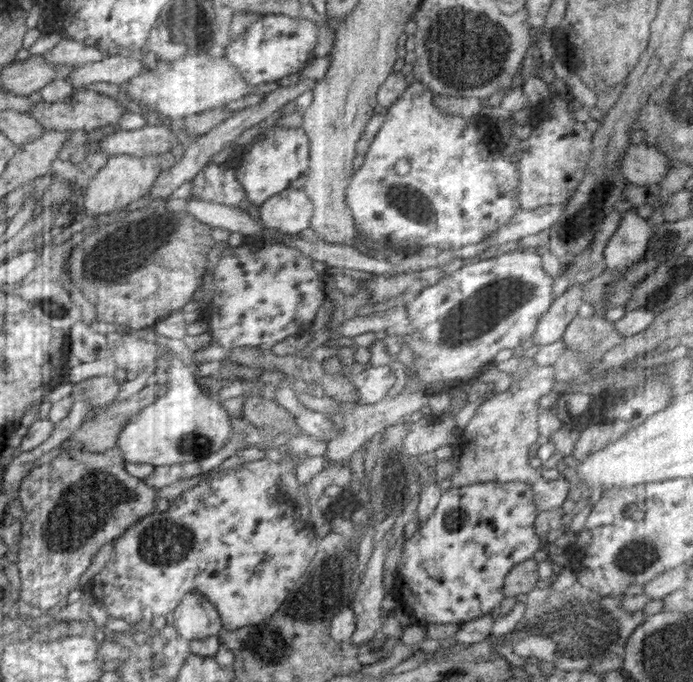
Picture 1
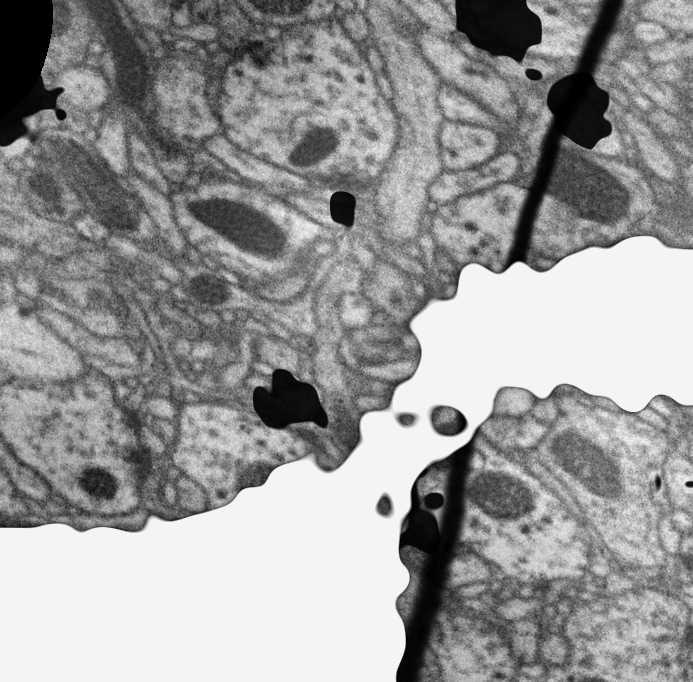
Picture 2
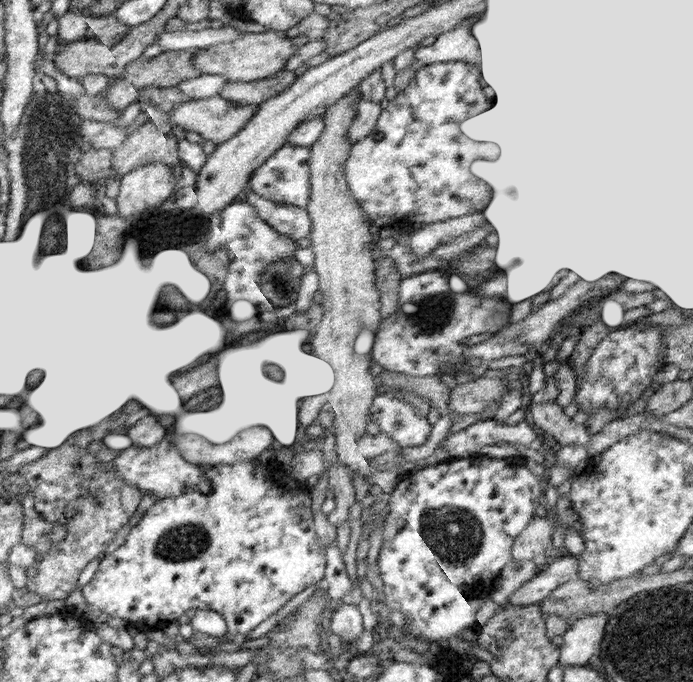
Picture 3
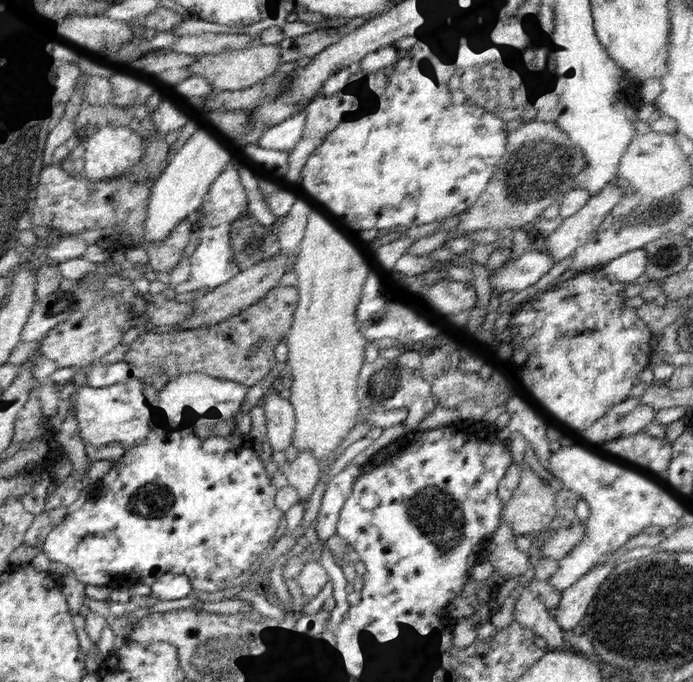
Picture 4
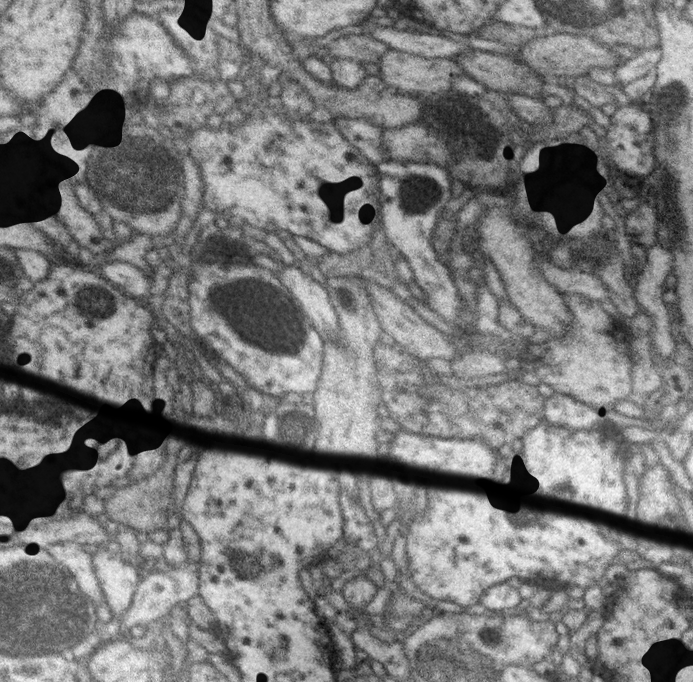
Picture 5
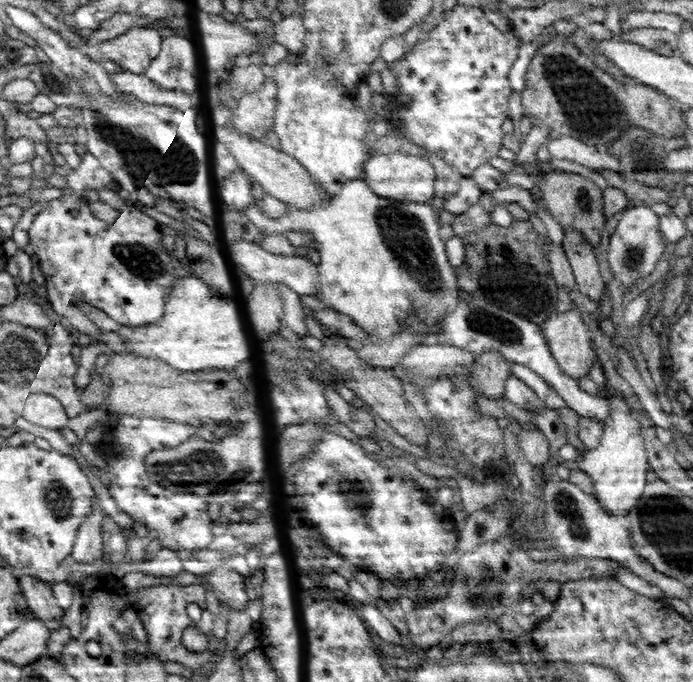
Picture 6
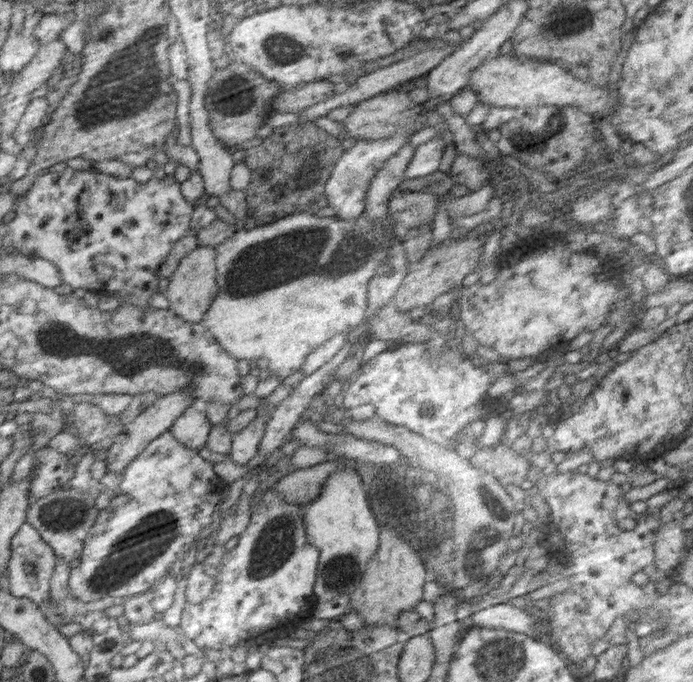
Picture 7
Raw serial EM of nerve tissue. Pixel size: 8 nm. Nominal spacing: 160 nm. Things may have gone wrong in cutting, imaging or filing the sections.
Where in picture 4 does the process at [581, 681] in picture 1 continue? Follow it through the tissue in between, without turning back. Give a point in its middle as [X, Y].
[574, 604]

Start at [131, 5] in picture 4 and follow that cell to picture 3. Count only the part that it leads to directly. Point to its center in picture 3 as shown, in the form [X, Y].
[135, 12]

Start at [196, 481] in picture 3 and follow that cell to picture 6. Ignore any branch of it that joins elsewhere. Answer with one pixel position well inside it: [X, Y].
[140, 143]

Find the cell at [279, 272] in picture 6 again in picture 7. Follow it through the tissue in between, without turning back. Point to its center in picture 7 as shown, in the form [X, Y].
[246, 446]

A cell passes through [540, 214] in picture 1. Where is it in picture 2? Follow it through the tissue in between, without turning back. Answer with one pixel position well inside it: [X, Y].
[248, 166]

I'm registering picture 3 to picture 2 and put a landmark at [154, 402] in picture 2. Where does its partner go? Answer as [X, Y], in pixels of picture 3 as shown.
[561, 460]

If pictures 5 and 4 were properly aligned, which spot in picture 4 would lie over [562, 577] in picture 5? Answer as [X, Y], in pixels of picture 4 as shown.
[111, 569]

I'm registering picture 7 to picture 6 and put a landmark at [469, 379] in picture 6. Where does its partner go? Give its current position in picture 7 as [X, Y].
[395, 220]

